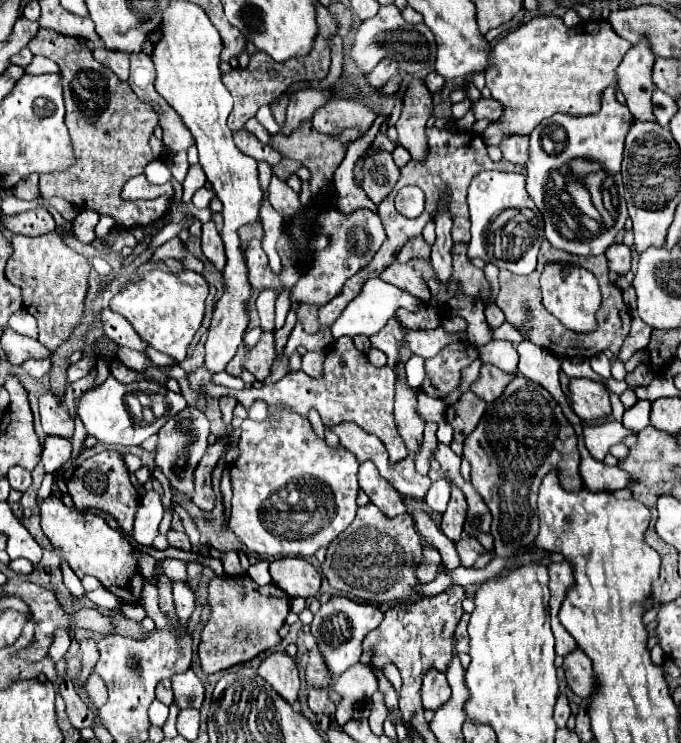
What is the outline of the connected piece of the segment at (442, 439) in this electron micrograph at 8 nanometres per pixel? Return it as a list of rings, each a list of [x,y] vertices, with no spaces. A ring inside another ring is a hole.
[[[442,420],[438,423],[436,436],[440,443],[450,445],[453,440],[453,429],[445,420]]]

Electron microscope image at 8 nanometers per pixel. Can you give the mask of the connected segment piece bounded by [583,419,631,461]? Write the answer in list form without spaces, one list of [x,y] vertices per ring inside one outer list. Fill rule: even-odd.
[[[609,419],[603,425],[595,427],[583,427],[583,441],[587,451],[593,459],[603,461],[603,457],[609,453],[609,447],[615,443],[621,443],[627,435],[631,435],[629,429],[625,429],[619,421]]]

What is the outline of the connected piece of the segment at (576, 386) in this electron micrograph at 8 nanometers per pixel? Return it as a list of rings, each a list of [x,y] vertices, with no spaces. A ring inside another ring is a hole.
[[[573,377],[569,389],[573,411],[579,415],[579,419],[599,419],[611,413],[609,393],[601,383],[585,377]]]

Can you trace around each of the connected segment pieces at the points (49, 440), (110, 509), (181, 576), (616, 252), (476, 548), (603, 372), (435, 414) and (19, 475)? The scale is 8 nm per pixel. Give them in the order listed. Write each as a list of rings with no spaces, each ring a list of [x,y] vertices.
[[[47,435],[43,441],[43,457],[41,463],[45,465],[47,473],[57,471],[65,461],[71,459],[73,453],[73,445],[71,439],[59,437],[59,435]]]
[[[101,451],[91,459],[85,459],[67,481],[67,491],[73,499],[75,509],[87,511],[87,509],[99,509],[103,513],[109,513],[115,517],[115,521],[121,525],[123,531],[133,529],[135,511],[139,507],[139,495],[135,487],[131,485],[129,471],[125,467],[123,457],[117,451]]]
[[[163,559],[155,565],[157,575],[167,575],[171,581],[185,581],[187,579],[187,567],[185,561],[179,559]]]
[[[613,243],[605,251],[605,257],[609,261],[609,269],[615,273],[627,273],[631,269],[631,251],[623,243]]]
[[[463,537],[459,543],[455,543],[457,549],[459,549],[459,555],[461,555],[461,561],[465,567],[471,567],[477,557],[481,553],[485,553],[485,547],[477,541],[477,539],[471,539],[471,537]]]
[[[599,353],[599,355],[595,355],[595,357],[591,359],[591,367],[593,367],[593,371],[595,371],[597,375],[601,375],[603,379],[609,379],[609,377],[611,377],[611,361],[605,359],[603,353]]]
[[[415,391],[415,395],[417,395],[417,411],[419,411],[419,415],[421,415],[423,421],[443,419],[445,403],[441,399],[433,399],[433,397],[425,395],[423,391]]]
[[[13,465],[13,467],[9,469],[7,477],[9,477],[11,487],[13,487],[13,489],[19,489],[21,493],[25,493],[25,491],[29,489],[29,485],[31,485],[31,473],[29,473],[27,469],[19,467],[19,465]]]

